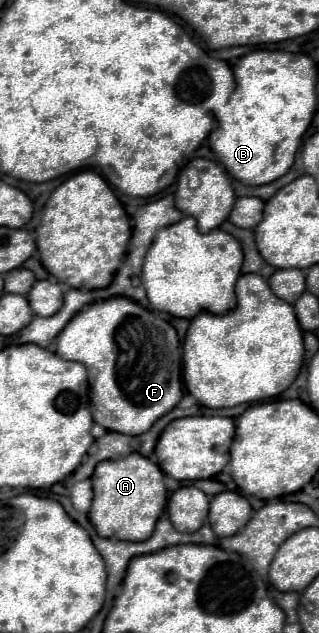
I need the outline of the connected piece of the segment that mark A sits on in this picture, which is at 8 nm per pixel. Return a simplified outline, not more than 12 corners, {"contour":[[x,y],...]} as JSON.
{"contour":[[132,452],[92,474],[98,536],[140,542],[166,506],[162,470]]}

